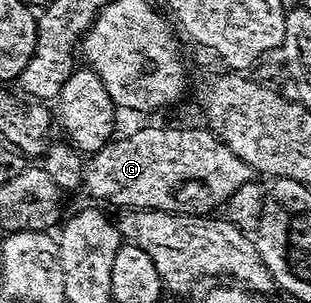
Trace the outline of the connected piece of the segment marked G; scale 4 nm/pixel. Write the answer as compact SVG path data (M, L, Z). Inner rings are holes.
M206 127L199 128L139 128L136 132L131 132L128 136L120 135L112 139L111 143L106 144L101 150L90 153L89 159L83 165L82 191L87 191L95 200L112 200L115 204L120 204L120 209L130 210L132 208L148 208L149 210L161 210L162 212L176 212L179 216L210 216L216 210L222 209L227 203L227 199L234 191L240 189L245 183L253 180L251 168L229 146L222 144L212 132L208 132Z

